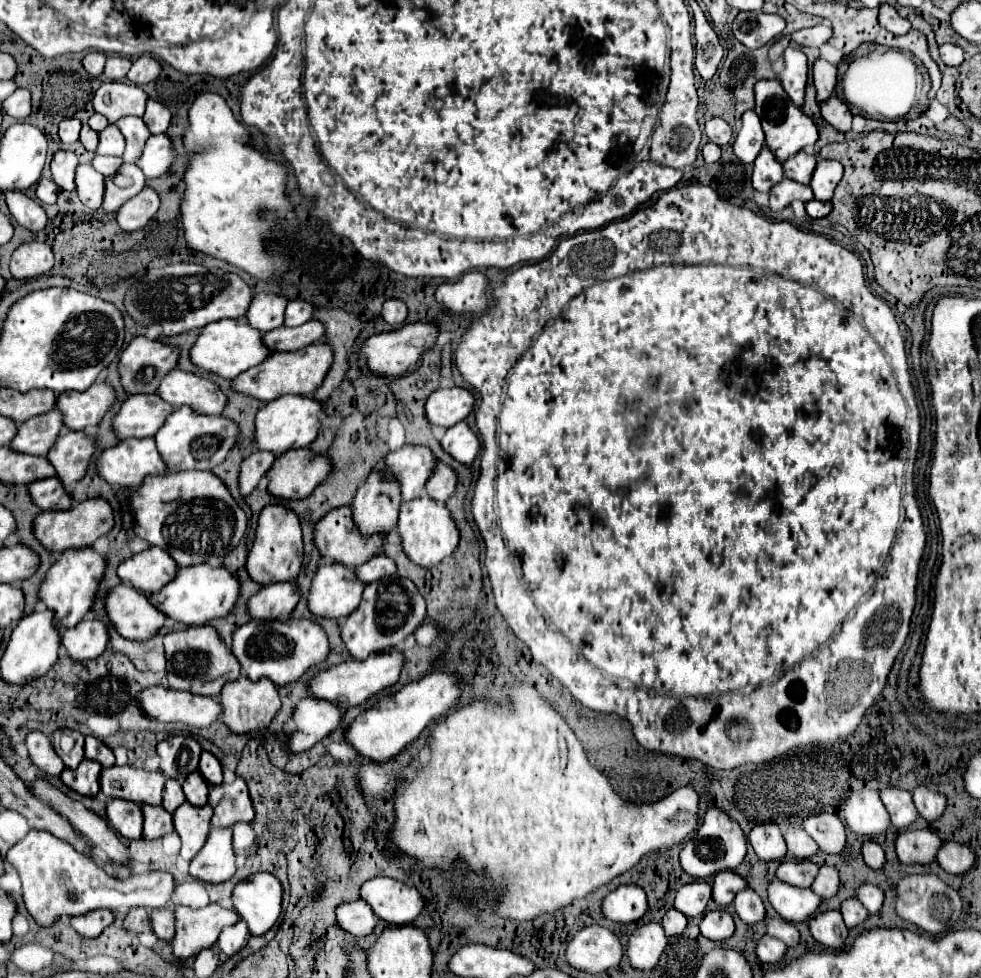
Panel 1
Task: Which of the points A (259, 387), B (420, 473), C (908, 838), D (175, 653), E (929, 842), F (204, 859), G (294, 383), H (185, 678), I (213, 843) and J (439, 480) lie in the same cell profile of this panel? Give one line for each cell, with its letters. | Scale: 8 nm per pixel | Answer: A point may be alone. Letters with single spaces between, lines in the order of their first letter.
A G
B
C E
D H
F I
J

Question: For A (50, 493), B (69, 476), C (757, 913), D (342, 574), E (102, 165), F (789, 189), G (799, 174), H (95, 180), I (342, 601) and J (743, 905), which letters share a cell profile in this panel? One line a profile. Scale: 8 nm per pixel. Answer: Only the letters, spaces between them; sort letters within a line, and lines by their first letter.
A
B
C J
D I
E
F
G
H

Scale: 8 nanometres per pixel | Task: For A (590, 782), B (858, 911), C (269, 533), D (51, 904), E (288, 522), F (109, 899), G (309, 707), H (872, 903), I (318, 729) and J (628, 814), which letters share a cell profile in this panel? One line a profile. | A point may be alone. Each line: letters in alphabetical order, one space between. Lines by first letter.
A J
B
C E
D F
G I
H

